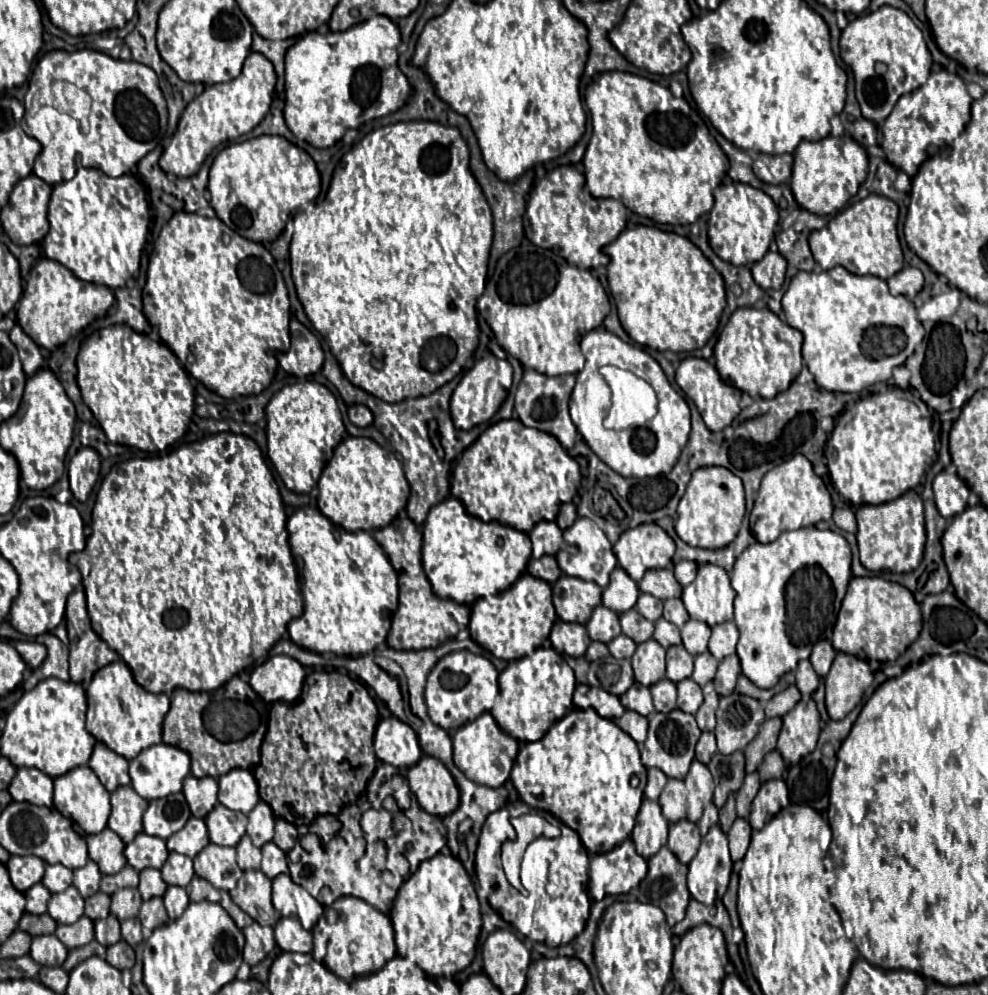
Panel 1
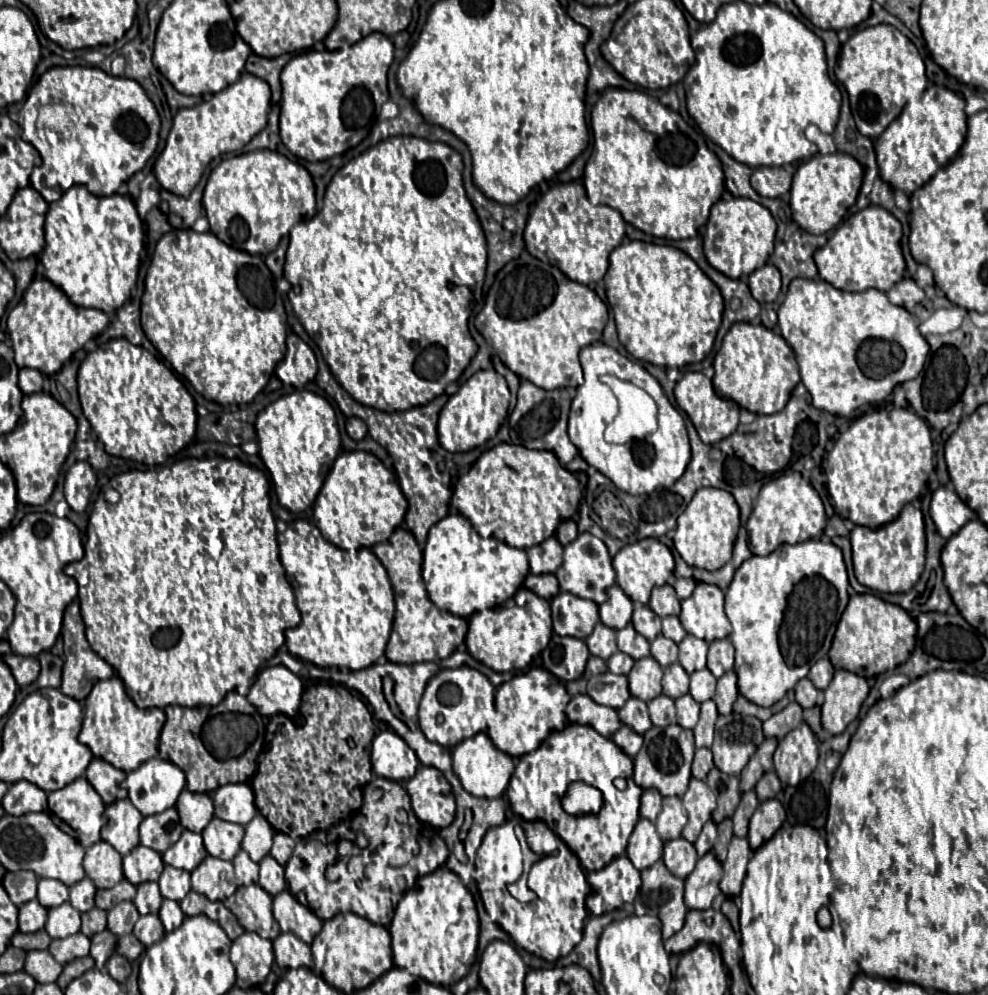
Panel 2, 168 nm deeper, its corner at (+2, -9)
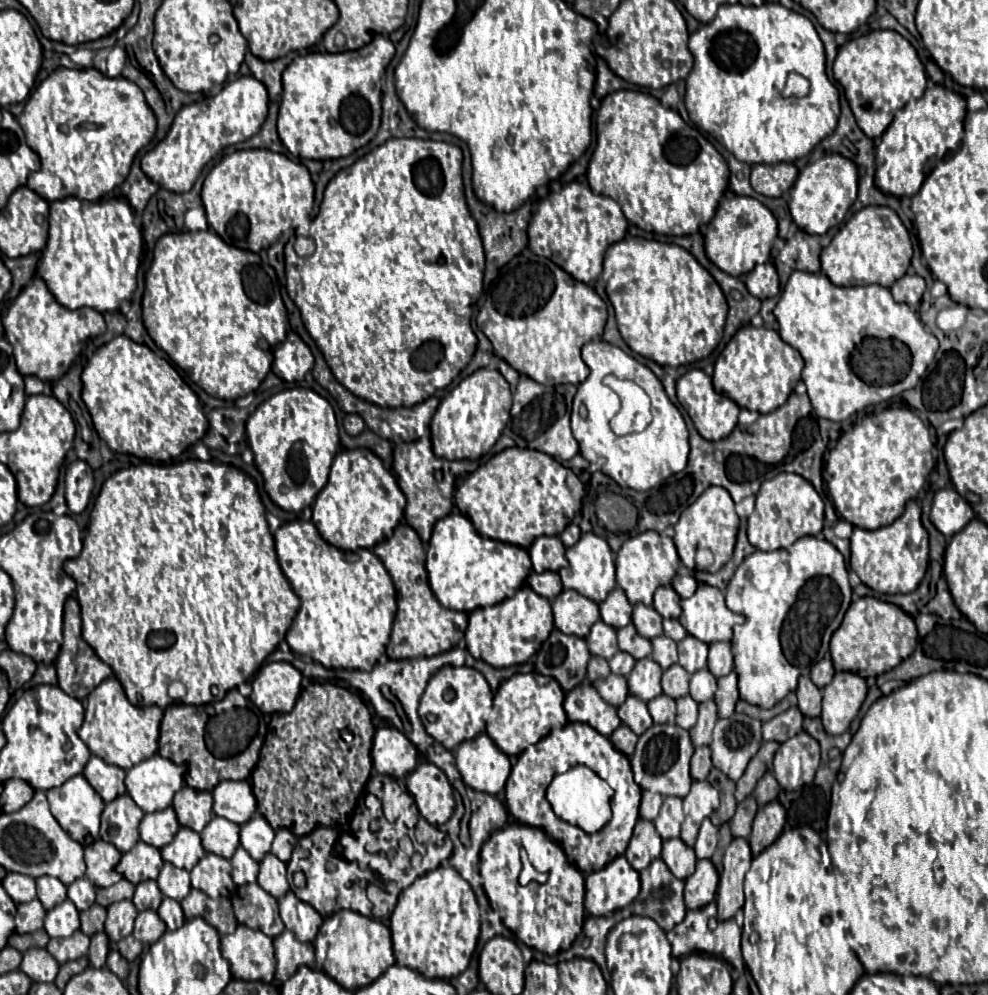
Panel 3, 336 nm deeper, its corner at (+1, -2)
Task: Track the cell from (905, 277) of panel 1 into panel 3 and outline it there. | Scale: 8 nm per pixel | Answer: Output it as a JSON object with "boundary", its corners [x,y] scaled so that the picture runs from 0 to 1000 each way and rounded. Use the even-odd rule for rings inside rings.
{"boundary":[[[917,275],[901,287],[901,293],[903,293],[905,302],[915,304],[921,310],[927,310],[931,306],[931,299],[933,299],[935,291],[937,291],[937,283],[929,275]]]}

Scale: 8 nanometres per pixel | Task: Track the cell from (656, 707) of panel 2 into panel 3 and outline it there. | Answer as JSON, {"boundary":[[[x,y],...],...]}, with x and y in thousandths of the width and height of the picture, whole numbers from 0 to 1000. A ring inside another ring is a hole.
{"boundary":[[[668,697],[656,706],[656,716],[662,728],[680,728],[684,722],[684,706],[678,699]]]}

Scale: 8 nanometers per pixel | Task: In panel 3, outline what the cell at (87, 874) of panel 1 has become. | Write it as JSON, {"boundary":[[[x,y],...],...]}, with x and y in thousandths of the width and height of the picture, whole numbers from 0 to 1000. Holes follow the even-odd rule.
{"boundary":[[[81,882],[69,890],[69,903],[75,907],[79,915],[87,915],[95,909],[97,892],[89,882]]]}

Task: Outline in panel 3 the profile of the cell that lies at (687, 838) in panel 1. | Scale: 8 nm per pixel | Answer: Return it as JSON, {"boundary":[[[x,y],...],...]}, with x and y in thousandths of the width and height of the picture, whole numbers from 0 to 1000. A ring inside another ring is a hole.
{"boundary":[[[688,842],[670,846],[670,864],[678,872],[682,880],[694,884],[704,872],[704,858],[698,850],[694,850]]]}

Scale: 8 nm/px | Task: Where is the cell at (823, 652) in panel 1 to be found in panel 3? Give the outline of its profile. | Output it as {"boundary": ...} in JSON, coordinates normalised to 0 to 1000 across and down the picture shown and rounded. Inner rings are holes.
{"boundary":[[[840,659],[832,661],[832,663],[830,663],[828,667],[824,667],[824,671],[820,673],[820,681],[822,681],[822,685],[824,685],[828,691],[834,691],[836,687],[840,687],[842,679],[844,679],[844,669],[842,669]]]}

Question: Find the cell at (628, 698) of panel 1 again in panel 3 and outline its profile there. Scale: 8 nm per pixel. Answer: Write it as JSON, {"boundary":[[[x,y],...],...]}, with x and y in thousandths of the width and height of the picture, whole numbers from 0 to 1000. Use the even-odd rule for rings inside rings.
{"boundary":[[[636,699],[634,702],[634,706],[626,712],[626,720],[628,720],[630,728],[634,728],[646,740],[650,736],[654,736],[662,728],[660,720],[658,720],[658,716],[654,712],[654,706],[646,704],[644,699]]]}

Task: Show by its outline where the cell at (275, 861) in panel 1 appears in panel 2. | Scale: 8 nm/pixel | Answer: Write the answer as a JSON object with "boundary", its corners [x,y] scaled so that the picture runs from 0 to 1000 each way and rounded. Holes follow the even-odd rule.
{"boundary":[[[270,859],[262,869],[264,869],[262,889],[268,891],[268,895],[272,895],[272,899],[280,899],[286,893],[290,893],[290,885],[288,885],[288,879],[286,879],[286,871],[274,859]]]}

